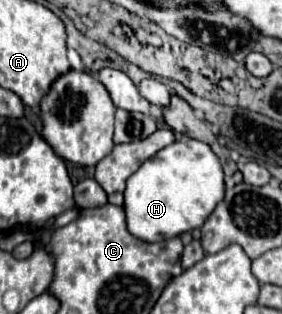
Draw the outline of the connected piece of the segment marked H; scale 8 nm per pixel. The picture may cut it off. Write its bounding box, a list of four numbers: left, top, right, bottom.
[123,138,225,242]

